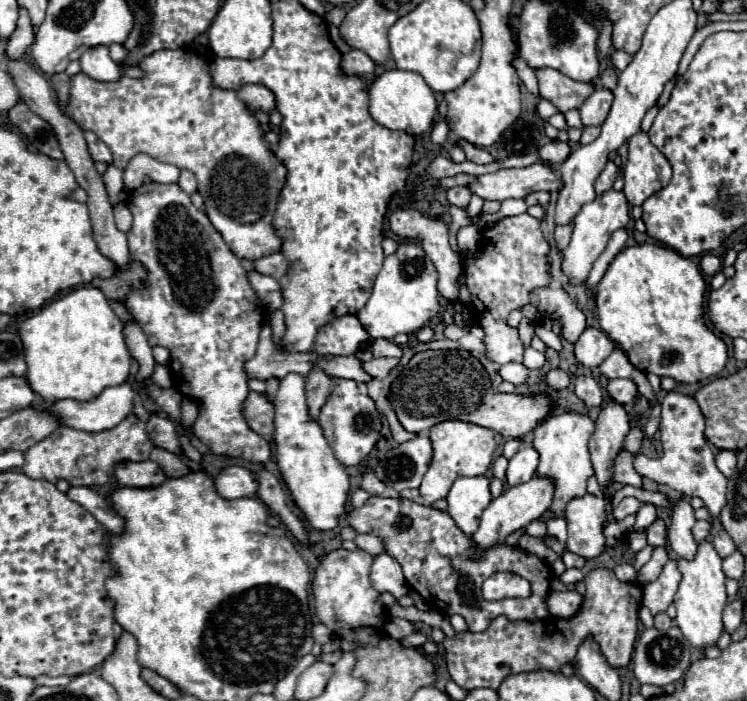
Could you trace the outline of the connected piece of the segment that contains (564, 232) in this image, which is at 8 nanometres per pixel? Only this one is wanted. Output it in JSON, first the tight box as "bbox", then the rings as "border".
{"bbox":[554,224,572,250],"border":[[[572,224],[568,226],[556,226],[556,232],[554,232],[554,240],[556,240],[556,246],[558,250],[566,250],[568,242],[570,242],[570,234],[572,234]]]}

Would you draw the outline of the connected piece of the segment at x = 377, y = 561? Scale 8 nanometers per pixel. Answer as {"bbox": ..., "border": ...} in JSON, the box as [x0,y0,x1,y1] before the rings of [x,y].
{"bbox":[370,554,410,598],"border":[[[380,554],[374,558],[370,580],[378,592],[390,592],[394,598],[400,598],[400,596],[408,594],[408,590],[410,590],[406,586],[400,564],[388,554]]]}

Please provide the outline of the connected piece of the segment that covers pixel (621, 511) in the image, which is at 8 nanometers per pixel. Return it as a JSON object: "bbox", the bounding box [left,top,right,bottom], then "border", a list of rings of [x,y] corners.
{"bbox":[612,496,642,520],"border":[[[630,496],[630,498],[624,498],[624,500],[614,508],[612,516],[614,516],[614,520],[624,520],[626,516],[636,514],[640,506],[642,506],[642,504],[640,504],[636,498],[632,498],[632,496]]]}

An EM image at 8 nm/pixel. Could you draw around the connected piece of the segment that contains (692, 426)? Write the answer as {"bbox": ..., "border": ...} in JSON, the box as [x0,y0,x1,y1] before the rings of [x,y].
{"bbox":[634,392,726,516],"border":[[[668,392],[662,400],[662,420],[660,434],[664,442],[664,454],[658,460],[649,461],[647,457],[635,456],[634,468],[644,478],[650,478],[658,484],[666,484],[672,490],[688,496],[702,498],[712,516],[720,516],[720,510],[726,504],[726,478],[716,468],[712,448],[704,438],[704,416],[692,396],[684,396],[678,392]]]}

